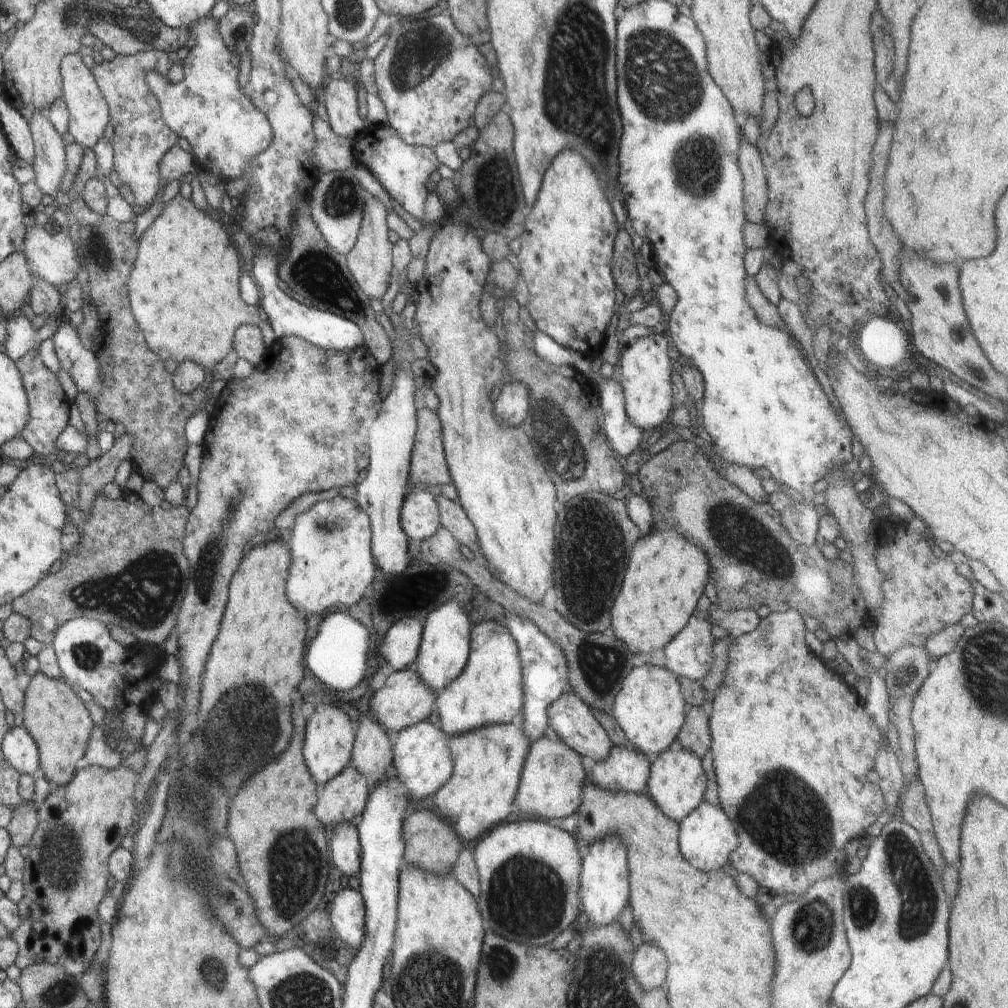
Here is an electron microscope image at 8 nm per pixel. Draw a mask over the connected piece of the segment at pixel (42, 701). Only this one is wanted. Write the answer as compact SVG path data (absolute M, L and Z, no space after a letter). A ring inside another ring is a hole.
M38 671L31 677L25 690L23 706L23 727L39 743L40 768L42 776L52 787L64 786L72 782L76 762L87 754L86 744L91 738L92 720L84 702L63 680L48 678Z

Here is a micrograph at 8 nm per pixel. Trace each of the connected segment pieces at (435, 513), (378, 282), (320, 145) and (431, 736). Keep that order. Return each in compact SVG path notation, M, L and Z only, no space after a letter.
M433 490L411 492L404 497L400 510L400 522L409 540L426 540L438 532L440 510Z
M370 195L364 206L362 224L359 228L356 244L352 250L345 255L347 266L360 286L362 293L368 298L382 299L390 282L390 273L394 264L392 263L392 243L388 239L389 228L386 217L389 215L388 210L379 198Z
M314 115L315 156L321 172L343 171L350 169L356 162L353 156L354 139L339 137L332 132L329 122Z
M422 721L398 731L394 744L393 764L400 782L408 788L414 798L426 798L442 788L452 777L454 760L449 746L449 738L439 727Z

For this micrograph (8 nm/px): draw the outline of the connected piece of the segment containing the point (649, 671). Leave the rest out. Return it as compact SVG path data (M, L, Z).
M654 664L635 665L614 698L612 713L628 742L632 742L632 746L643 755L655 757L675 746L686 714L686 700L677 675Z

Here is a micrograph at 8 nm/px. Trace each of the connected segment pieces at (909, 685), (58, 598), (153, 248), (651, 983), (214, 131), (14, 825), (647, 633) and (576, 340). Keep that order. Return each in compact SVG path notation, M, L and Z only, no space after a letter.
M904 645L886 658L884 680L892 699L914 696L933 667L925 647Z
M127 490L120 498L96 494L88 512L79 509L72 512L72 523L76 528L82 528L82 537L68 565L57 568L30 592L16 598L16 602L11 602L13 612L26 616L31 622L34 637L52 646L60 626L80 617L99 620L109 628L110 624L128 628L146 646L162 644L176 624L188 586L189 562L184 554L183 540L189 516L190 511L185 504L171 506L168 510L152 508L138 495Z
M180 192L165 204L161 214L154 220L154 222L144 231L139 238L139 255L134 262L134 268L132 269L130 276L130 298L131 308L134 311L136 322L139 323L140 330L146 336L148 346L155 351L156 356L159 356L163 361L167 358L172 358L176 362L192 360L196 362L198 366L210 371L217 367L222 367L222 361L226 358L228 352L233 349L235 330L244 324L258 325L262 332L262 340L264 347L268 348L276 340L273 328L269 321L266 320L263 315L259 315L256 308L247 305L240 294L238 294L238 274L240 274L240 260L238 260L238 252L234 248L232 239L222 228L220 220L216 221L207 214L206 210L196 208L191 198L184 198Z
M643 942L633 954L632 972L642 990L662 988L666 984L666 958L658 946Z
M208 16L202 19L200 24L188 30L189 38L192 38L195 43L183 60L184 79L181 82L172 83L158 72L149 71L146 74L146 82L160 104L160 114L165 124L178 137L188 141L192 148L193 161L200 170L214 172L223 182L243 178L252 160L270 146L273 137L271 124L268 122L267 115L262 114L252 104L249 89L240 86L238 76L242 56L236 56L234 52L226 48L219 33L219 22Z
M32 802L21 803L15 808L8 831L11 844L14 848L24 850L32 838L38 824L38 805Z
M653 528L642 538L642 544L634 544L630 554L630 566L622 584L622 594L618 594L612 608L612 630L632 654L651 653L654 649L664 650L664 646L674 640L674 636L684 630L690 617L698 610L696 604L710 581L711 566L708 557L699 546L688 542L682 534L673 528Z
M570 150L560 151L560 154L557 154L550 163L550 166L546 169L544 176L541 177L541 187L538 196L536 196L536 202L534 206L530 208L528 216L526 216L526 222L524 223L524 232L519 236L520 238L520 252L516 255L518 259L518 266L521 270L518 271L523 275L523 278L526 282L528 288L528 312L532 316L532 320L536 322L537 328L546 333L548 336L551 336L558 344L574 350L574 352L580 352L585 358L596 359L602 353L603 343L605 342L606 327L610 318L614 314L614 304L616 301L616 282L612 275L612 261L613 261L613 252L614 252L614 241L616 240L616 234L618 234L619 223L612 212L612 206L602 190L602 182L598 178L598 174L592 170L590 162L584 160L582 154L578 152L570 152Z

